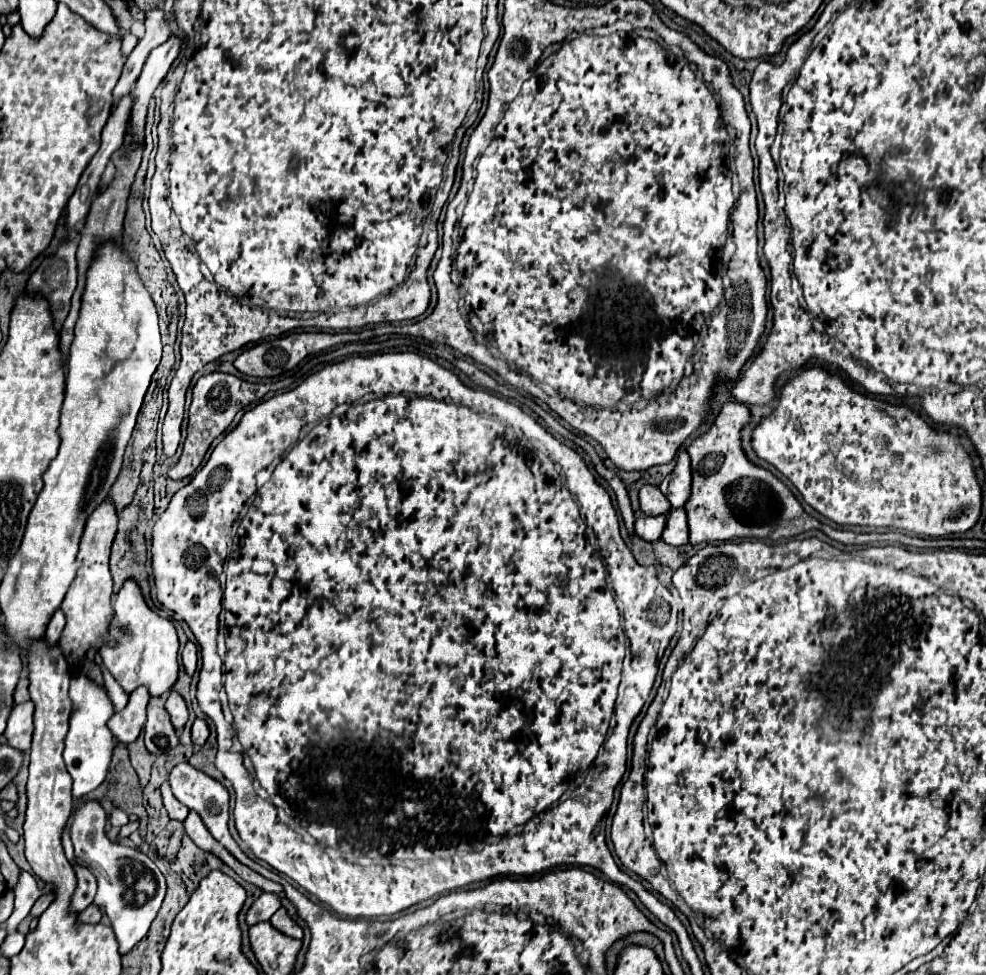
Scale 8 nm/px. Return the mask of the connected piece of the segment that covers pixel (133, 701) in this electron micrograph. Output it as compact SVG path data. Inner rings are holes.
M141 686L129 694L127 706L121 712L113 714L113 720L109 720L109 730L113 732L117 742L131 744L137 740L139 732L145 726L147 702L149 702L149 692L145 686Z

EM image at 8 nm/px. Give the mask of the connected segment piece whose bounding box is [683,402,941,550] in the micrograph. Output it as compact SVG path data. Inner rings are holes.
M725 402L719 410L713 426L695 438L687 452L691 456L691 496L685 502L687 524L689 524L689 542L725 542L733 538L759 538L759 540L783 540L799 536L805 530L821 530L831 540L841 544L871 544L871 542L891 542L915 548L941 548L939 538L919 538L903 532L851 532L837 530L821 524L809 516L791 490L777 480L769 470L763 470L751 464L739 442L739 432L743 424L749 422L747 406L739 402Z

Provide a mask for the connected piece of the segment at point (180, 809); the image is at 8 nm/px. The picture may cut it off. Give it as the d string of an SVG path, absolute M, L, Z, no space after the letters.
M165 782L165 784L161 786L161 794L163 794L163 804L165 804L167 812L169 812L169 818L183 822L183 820L187 818L187 814L189 814L189 808L185 808L185 804L181 804L181 802L171 794L169 782Z

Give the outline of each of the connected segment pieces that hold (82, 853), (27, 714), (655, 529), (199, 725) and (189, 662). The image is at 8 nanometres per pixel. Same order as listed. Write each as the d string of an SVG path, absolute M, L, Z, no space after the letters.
M99 802L79 804L71 826L71 840L75 846L75 856L89 864L89 870L99 882L99 890L93 902L105 908L105 914L111 920L111 928L119 940L119 954L125 956L147 936L149 926L165 898L167 884L165 876L147 854L137 852L137 848L111 842L105 834L105 822L107 814Z
M23 702L13 706L11 716L7 720L7 742L9 746L27 752L31 748L31 738L33 738L33 712L35 706L33 702Z
M639 516L635 520L635 534L647 542L655 542L661 538L661 532L665 528L665 516Z
M197 718L197 720L193 722L191 732L193 732L191 738L193 738L193 744L195 744L195 746L203 746L205 740L209 738L209 726L207 726L207 722L201 720L201 718Z
M187 642L185 644L185 648L183 648L183 666L185 666L185 672L189 674L189 676L193 676L193 672L195 672L195 668L197 668L197 648L195 648L195 644L193 642Z

